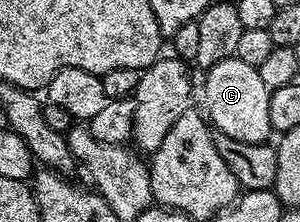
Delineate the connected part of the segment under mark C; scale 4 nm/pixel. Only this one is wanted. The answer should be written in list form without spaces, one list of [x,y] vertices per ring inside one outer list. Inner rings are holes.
[[[233,56],[229,59],[221,59],[221,63],[217,63],[213,68],[206,70],[204,77],[207,77],[203,81],[203,101],[207,104],[205,113],[210,124],[218,132],[229,135],[229,139],[241,139],[241,143],[264,143],[270,138],[267,136],[272,136],[273,130],[269,123],[269,99],[272,89],[265,87],[256,66],[241,63],[241,59]]]

